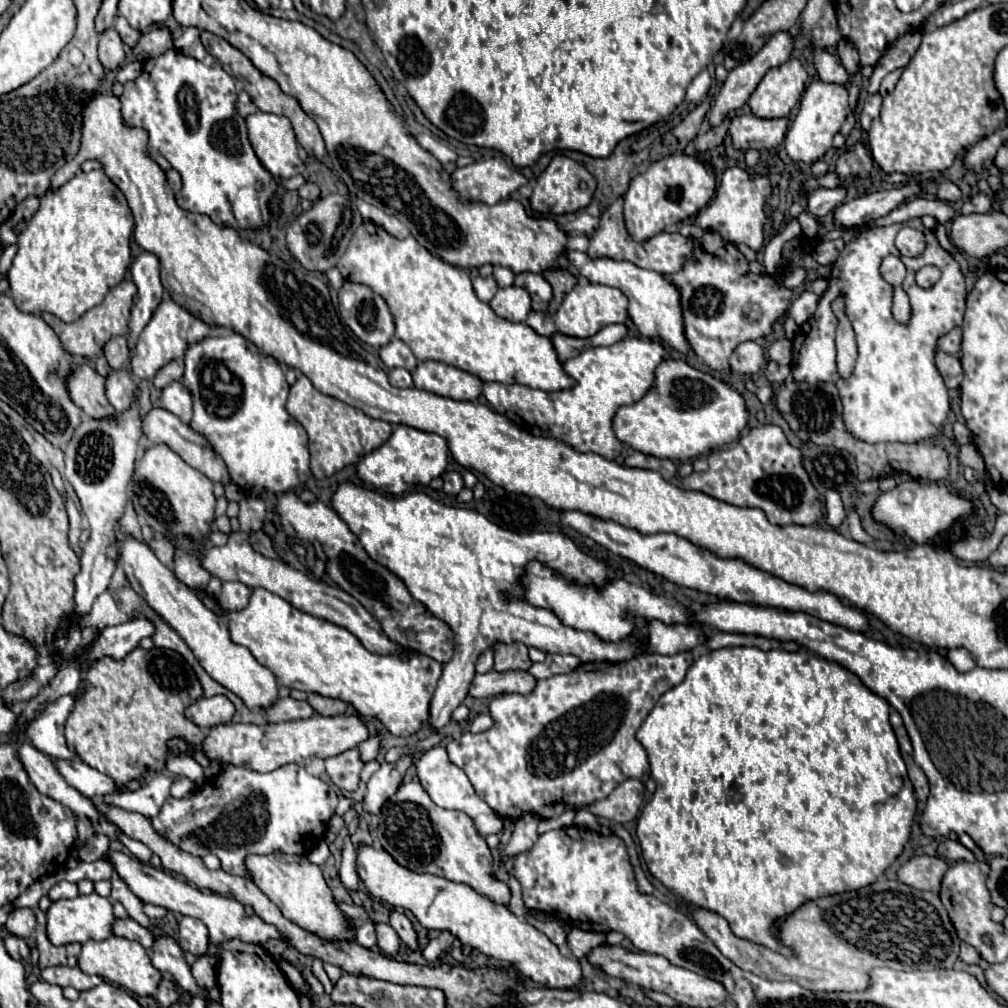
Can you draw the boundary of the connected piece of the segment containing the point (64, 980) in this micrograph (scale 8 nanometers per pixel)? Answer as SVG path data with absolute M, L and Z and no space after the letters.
M65 966L65 968L43 968L41 978L47 980L49 984L57 984L61 988L73 986L79 992L89 990L93 986L99 986L103 982L101 976L89 976L89 974L81 972L79 968L69 968L69 966Z

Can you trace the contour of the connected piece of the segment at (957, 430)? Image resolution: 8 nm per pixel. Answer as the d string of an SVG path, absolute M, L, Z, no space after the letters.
M956 422L953 425L954 437L958 444L966 445L972 441L972 434L964 423Z

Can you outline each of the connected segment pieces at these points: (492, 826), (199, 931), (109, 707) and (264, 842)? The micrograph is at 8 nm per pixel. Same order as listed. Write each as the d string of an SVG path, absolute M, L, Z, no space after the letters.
M436 746L421 754L421 758L417 760L417 776L419 776L423 788L429 792L429 796L431 796L431 800L435 804L439 804L441 808L457 808L457 810L463 810L465 814L469 814L471 820L473 820L473 824L475 824L475 828L477 828L479 836L487 838L489 834L499 834L501 832L503 818L495 810L491 810L475 794L475 790L473 790L467 774L449 760L445 746Z
M183 916L181 922L179 922L179 946L183 950L189 950L193 952L195 956L201 956L209 944L209 938L207 938L207 930L205 930L205 924L197 918L189 918L189 916Z
M139 646L123 660L113 660L105 656L97 660L85 674L85 688L65 724L67 744L85 764L111 776L117 788L125 788L133 780L143 780L147 770L163 772L167 758L171 756L167 748L167 742L171 738L185 740L191 746L189 756L195 758L201 766L209 766L209 760L201 754L201 750L193 750L201 746L201 742L205 740L205 732L185 718L185 708L201 696L203 688L199 678L195 676L195 670L175 650L151 648L149 652Z
M227 764L217 774L217 778L211 778L209 784L205 784L197 794L191 798L173 798L169 796L165 804L161 806L159 814L155 818L149 818L155 832L169 840L179 850L203 858L207 854L215 854L221 860L221 868L235 876L249 876L249 870L245 866L245 860L253 854L267 856L273 852L285 852L285 854L307 854L325 834L331 814L337 808L337 794L329 788L321 778L311 776L303 766L299 764L285 764L271 772L255 772L249 766L235 766Z

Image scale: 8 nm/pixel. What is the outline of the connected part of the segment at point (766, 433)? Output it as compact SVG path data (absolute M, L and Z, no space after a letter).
M775 424L751 428L747 436L723 450L713 450L707 458L709 470L683 478L685 490L699 490L733 506L759 508L777 526L813 526L823 520L823 502L803 468L801 450L791 446L783 430Z

